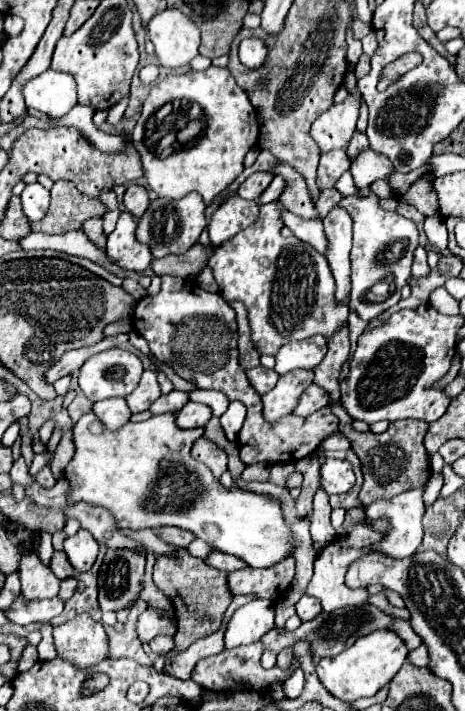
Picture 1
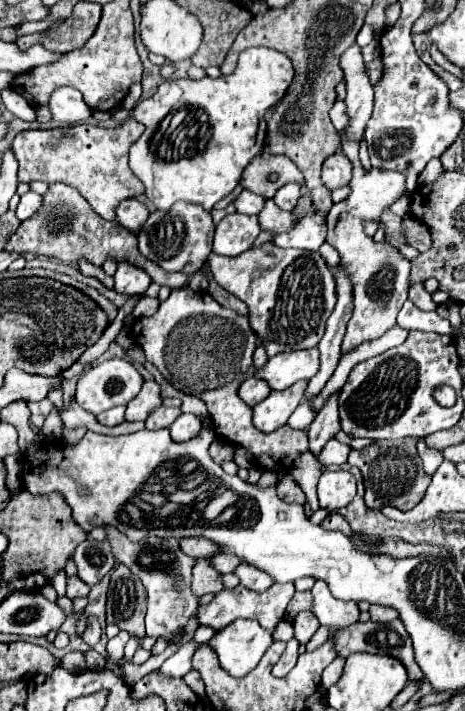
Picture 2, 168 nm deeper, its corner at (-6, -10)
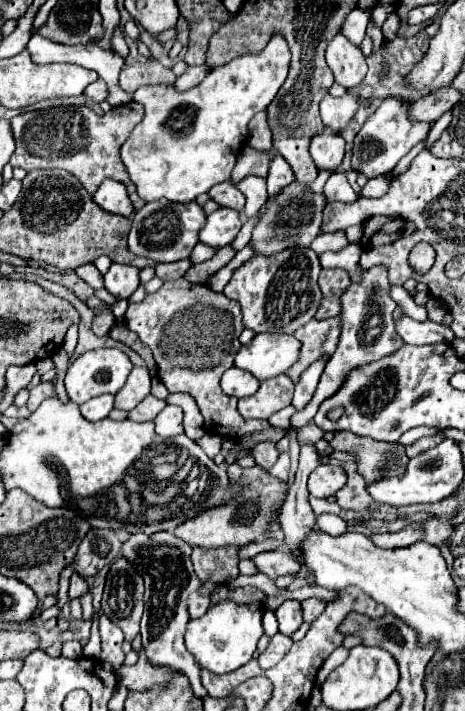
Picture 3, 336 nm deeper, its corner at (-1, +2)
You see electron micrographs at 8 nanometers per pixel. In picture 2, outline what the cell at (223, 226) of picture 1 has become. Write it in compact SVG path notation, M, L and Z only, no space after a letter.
M228 214L216 224L214 252L224 256L238 256L246 252L260 234L258 216L246 214Z

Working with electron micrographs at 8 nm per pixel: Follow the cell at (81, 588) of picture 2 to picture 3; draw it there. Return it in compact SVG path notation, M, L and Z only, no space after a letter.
M73 572L73 576L71 576L71 586L69 586L69 598L73 600L73 598L81 598L81 596L85 596L89 592L89 588L87 588L87 582L77 574L77 572Z

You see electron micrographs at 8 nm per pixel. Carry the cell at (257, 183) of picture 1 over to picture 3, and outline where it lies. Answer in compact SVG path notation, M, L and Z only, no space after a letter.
M233 182L215 184L207 194L209 194L211 200L215 200L223 208L233 208L233 210L241 212L243 206L245 206L245 198L241 196L241 192L237 192L237 188L235 188Z

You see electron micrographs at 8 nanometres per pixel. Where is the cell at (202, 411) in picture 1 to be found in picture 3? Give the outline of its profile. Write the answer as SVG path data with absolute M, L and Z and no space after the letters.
M169 406L157 414L155 432L163 438L173 438L183 434L183 410L179 406Z

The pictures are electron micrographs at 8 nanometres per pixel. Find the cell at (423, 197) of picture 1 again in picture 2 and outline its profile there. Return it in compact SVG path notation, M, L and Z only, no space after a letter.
M408 196L398 198L398 200L390 206L390 210L392 210L394 214L398 214L400 218L404 218L406 214L410 214L410 198L408 198Z

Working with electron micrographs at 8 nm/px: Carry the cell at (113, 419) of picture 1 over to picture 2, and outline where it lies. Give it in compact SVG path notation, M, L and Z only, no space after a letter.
M116 406L116 408L110 408L110 410L102 412L102 414L98 414L96 418L104 426L118 426L118 424L124 422L124 410L126 410L124 406Z

